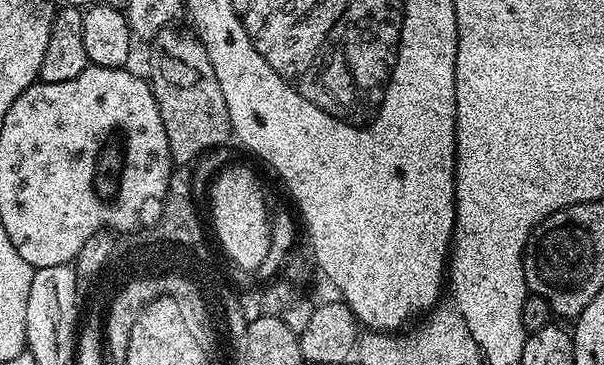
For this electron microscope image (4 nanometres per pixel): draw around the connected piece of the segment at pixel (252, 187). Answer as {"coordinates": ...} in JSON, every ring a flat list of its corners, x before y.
{"coordinates":[[228,167,212,183,212,227,216,230,216,239,224,250,224,255,236,267,244,271,259,272,266,253,270,253,272,240,272,220,268,203,264,200,264,191,256,180,256,175,248,167]]}

